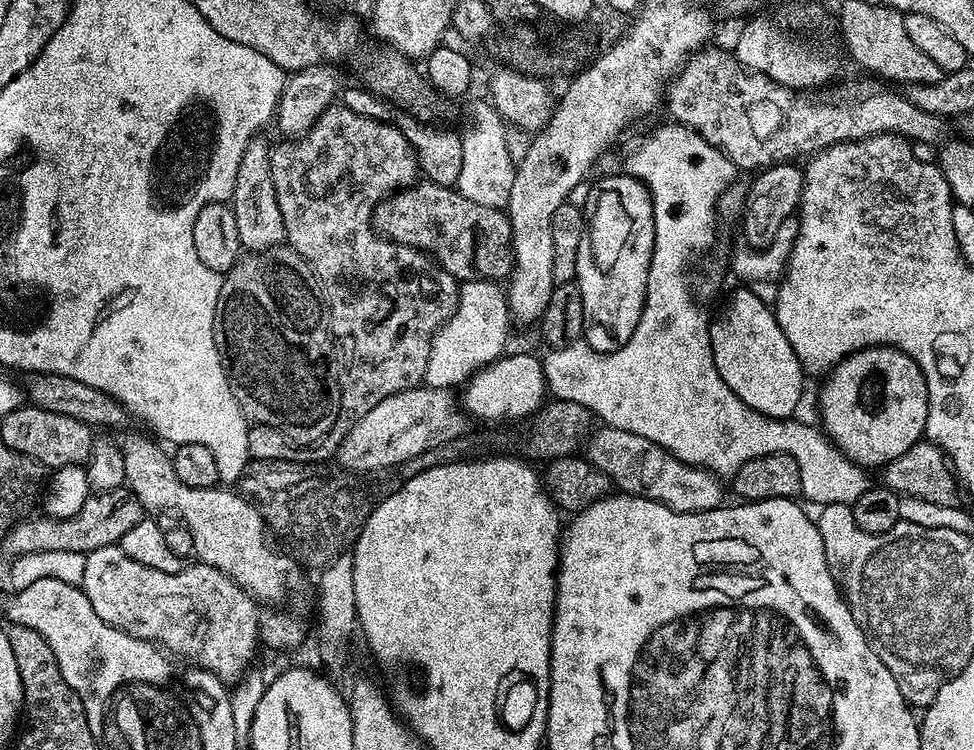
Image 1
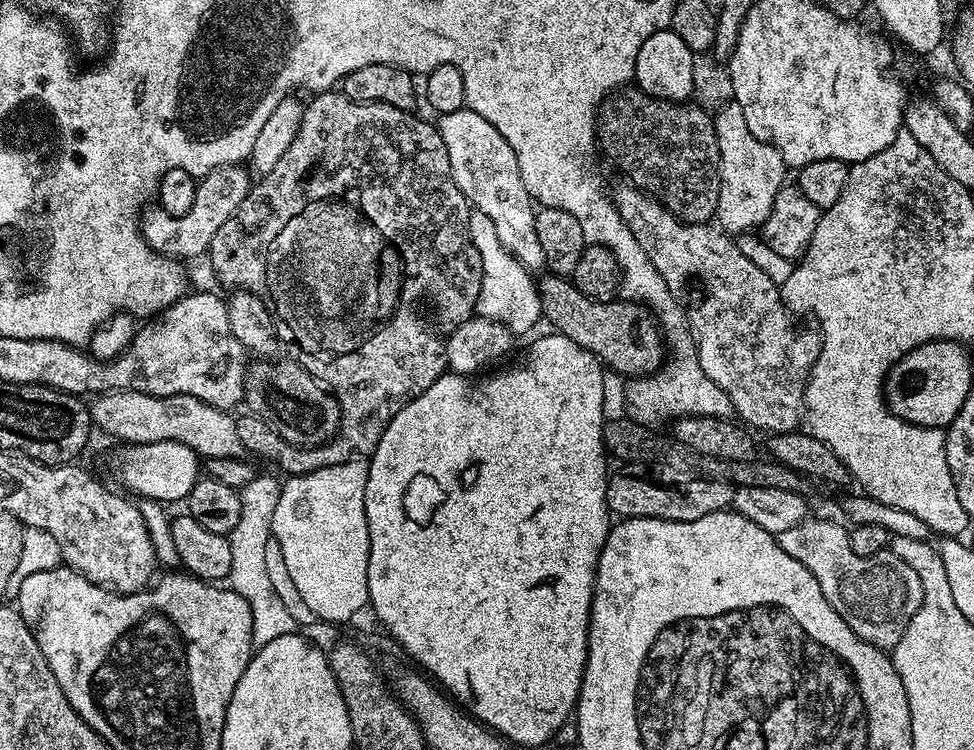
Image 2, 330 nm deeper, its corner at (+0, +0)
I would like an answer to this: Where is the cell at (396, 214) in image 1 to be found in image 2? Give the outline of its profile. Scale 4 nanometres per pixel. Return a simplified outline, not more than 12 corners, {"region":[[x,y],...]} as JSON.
{"region":[[541,275],[543,319],[624,378],[666,359],[649,308]]}

